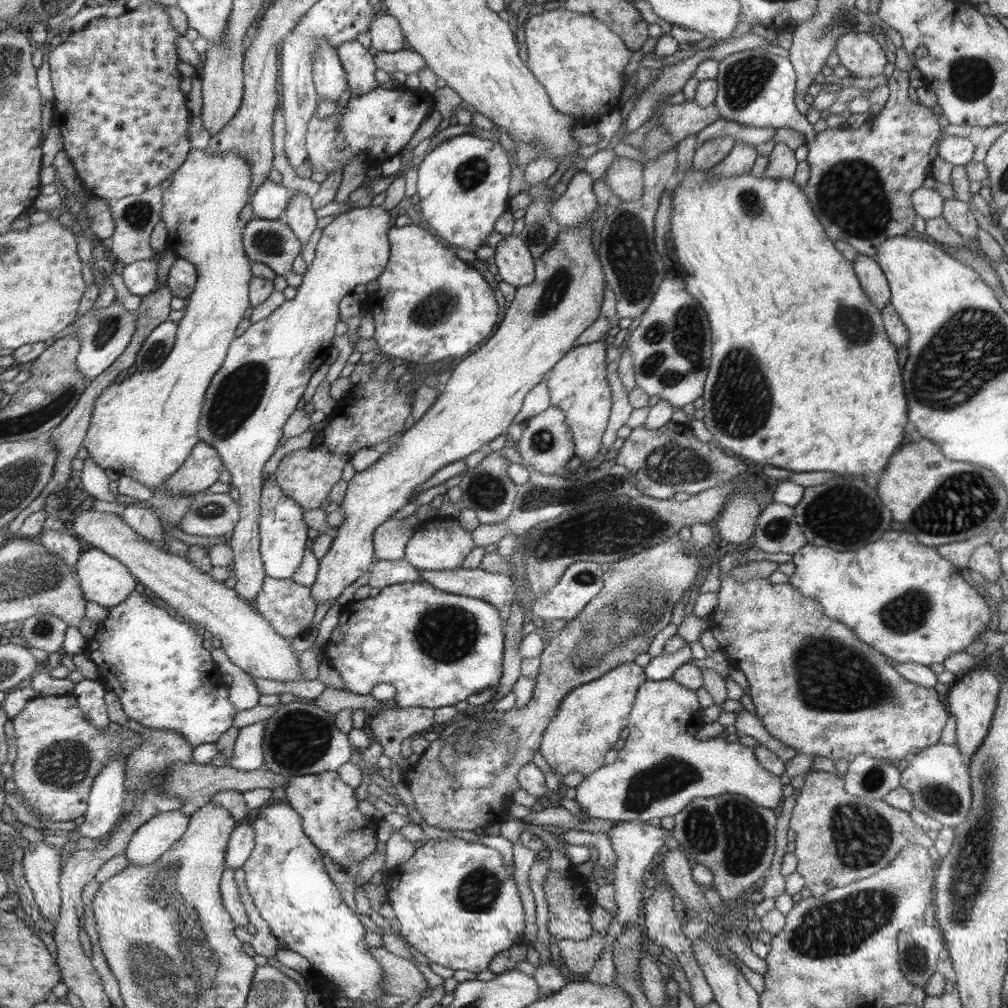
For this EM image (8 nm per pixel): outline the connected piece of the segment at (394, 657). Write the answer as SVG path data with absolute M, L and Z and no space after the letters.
M403 582L402 584L394 584L381 589L380 594L374 598L350 601L345 607L350 616L346 620L346 630L342 640L336 644L334 636L332 640L324 647L324 652L328 658L328 664L342 677L346 683L346 691L359 695L370 695L372 688L387 682L396 688L396 695L393 698L397 702L398 707L422 707L437 709L440 707L454 706L462 700L467 700L472 694L478 694L486 688L494 689L500 683L502 678L502 656L505 656L504 650L504 628L502 628L502 620L498 609L490 604L489 601L479 599L478 597L460 596L454 593L447 593L437 589L427 582Z

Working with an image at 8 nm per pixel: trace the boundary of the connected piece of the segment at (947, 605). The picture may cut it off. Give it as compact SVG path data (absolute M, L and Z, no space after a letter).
M886 532L882 540L849 552L806 544L792 556L795 571L789 583L805 596L813 596L826 616L854 628L857 636L862 636L866 644L872 644L889 660L926 666L944 662L950 655L964 652L970 644L978 642L977 636L990 626L990 610L984 598L960 576L953 562L945 560L938 548L923 545L916 538L910 532Z

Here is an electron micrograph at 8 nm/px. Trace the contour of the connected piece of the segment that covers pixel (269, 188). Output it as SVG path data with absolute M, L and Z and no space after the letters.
M266 179L253 194L250 201L254 208L254 218L276 220L282 218L290 202L292 190L285 185Z

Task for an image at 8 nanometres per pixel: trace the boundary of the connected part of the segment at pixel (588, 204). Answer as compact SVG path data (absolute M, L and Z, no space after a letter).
M578 171L569 181L567 190L559 195L550 211L550 216L562 228L585 225L597 210L596 195L590 173Z

